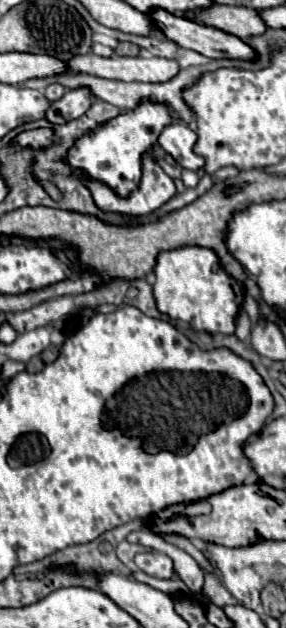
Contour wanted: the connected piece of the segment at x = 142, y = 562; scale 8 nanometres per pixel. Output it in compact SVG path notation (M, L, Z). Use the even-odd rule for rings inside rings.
M141 552L135 556L135 564L139 570L143 570L149 576L157 578L173 578L173 562L167 554L161 552Z

